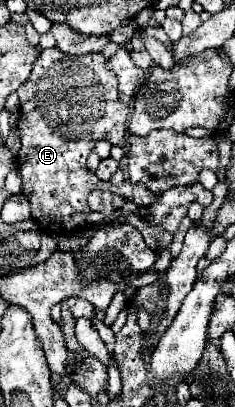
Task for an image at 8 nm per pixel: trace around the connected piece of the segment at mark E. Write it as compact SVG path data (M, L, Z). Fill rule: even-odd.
M59 49L41 51L31 75L17 91L21 101L21 115L17 123L21 149L17 155L19 173L23 179L23 195L31 203L33 219L45 233L77 231L85 223L99 221L99 213L93 213L87 205L89 191L113 191L137 205L153 205L159 197L147 191L143 185L124 181L115 186L99 181L87 169L87 157L95 149L95 139L109 139L113 145L121 145L127 133L129 107L117 97L115 73L105 69L105 55L65 55Z

